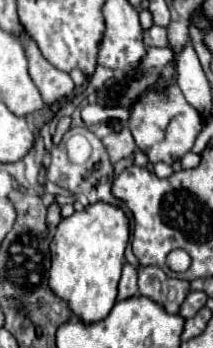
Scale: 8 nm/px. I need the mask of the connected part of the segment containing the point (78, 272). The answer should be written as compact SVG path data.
M109 203L87 205L83 211L63 219L49 245L49 287L67 303L71 313L85 325L105 319L117 301L117 283L125 263L123 251L129 241L129 221L119 207Z

